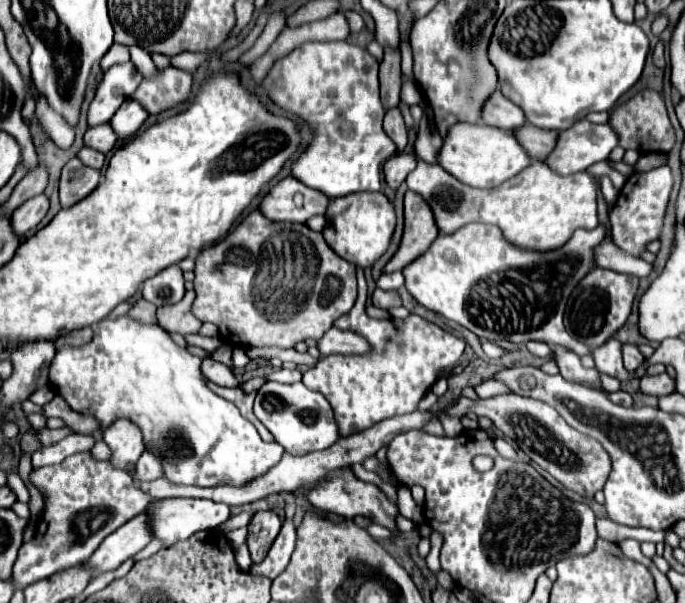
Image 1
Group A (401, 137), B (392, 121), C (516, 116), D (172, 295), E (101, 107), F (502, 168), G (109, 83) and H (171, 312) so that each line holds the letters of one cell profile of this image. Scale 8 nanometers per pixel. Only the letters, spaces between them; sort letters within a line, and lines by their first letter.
A B
C
D
E G
F
H

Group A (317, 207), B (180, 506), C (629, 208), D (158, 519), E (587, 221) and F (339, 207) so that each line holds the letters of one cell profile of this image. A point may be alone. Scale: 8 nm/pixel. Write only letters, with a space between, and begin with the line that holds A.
A
B D
C
E
F

